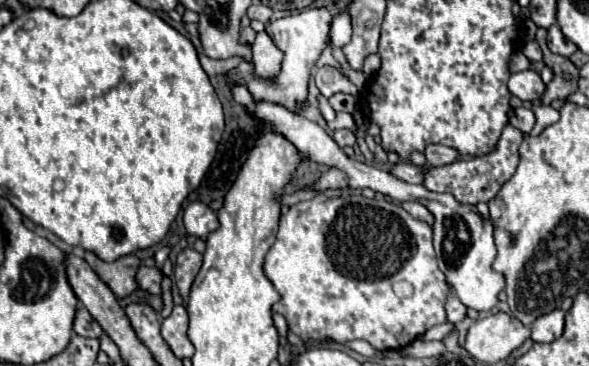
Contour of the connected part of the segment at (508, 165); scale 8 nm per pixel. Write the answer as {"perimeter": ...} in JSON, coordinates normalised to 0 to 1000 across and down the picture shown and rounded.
{"perimeter":[[[861,342],[840,413],[820,423],[820,429],[793,429],[793,434],[779,434],[766,451],[752,451],[752,456],[739,456],[728,473],[722,473],[722,495],[718,505],[732,522],[749,522],[749,527],[766,527],[772,533],[776,549],[783,555],[803,555],[810,560],[813,549],[834,549],[844,522],[851,516],[851,505],[857,495],[864,495],[864,484],[874,473],[878,462],[878,407],[888,385],[888,363],[881,352],[874,352],[871,342]]]}

